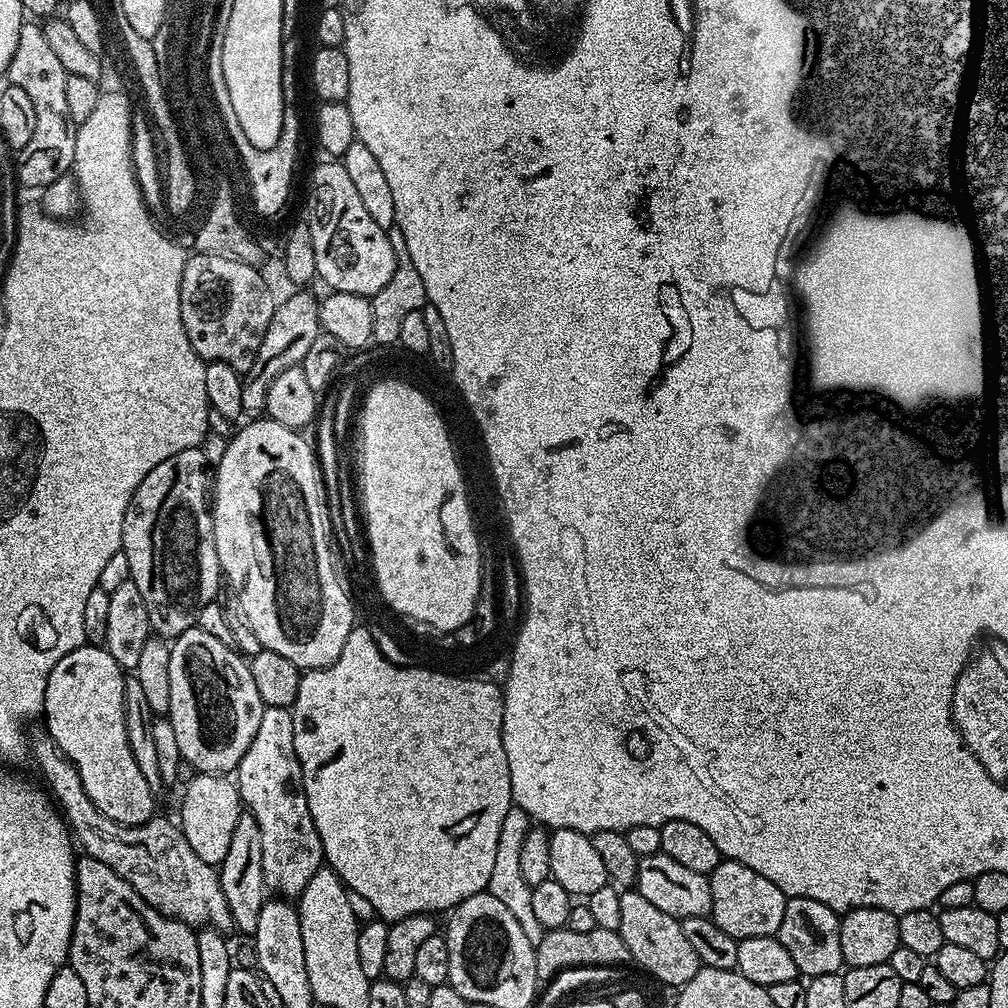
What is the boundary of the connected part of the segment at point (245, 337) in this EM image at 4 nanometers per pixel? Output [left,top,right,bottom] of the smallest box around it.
[180,252,278,374]

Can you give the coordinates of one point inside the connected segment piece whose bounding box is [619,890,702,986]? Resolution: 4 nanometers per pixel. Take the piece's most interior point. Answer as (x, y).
(655, 940)

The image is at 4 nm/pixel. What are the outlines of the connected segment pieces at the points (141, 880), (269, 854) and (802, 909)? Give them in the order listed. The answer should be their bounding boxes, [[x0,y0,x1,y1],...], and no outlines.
[[30,727,233,930],[234,708,325,898],[775,896,845,977]]

